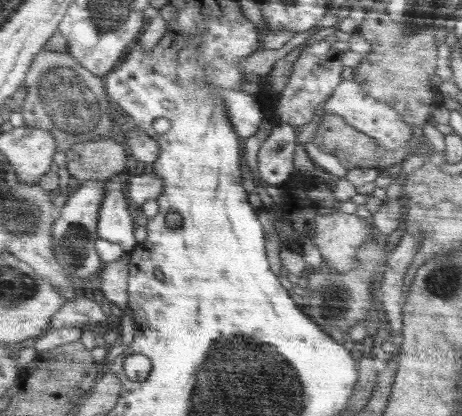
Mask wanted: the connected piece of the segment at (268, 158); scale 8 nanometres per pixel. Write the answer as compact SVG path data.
M286 122L274 125L257 154L258 174L263 184L279 186L293 170L297 128Z

